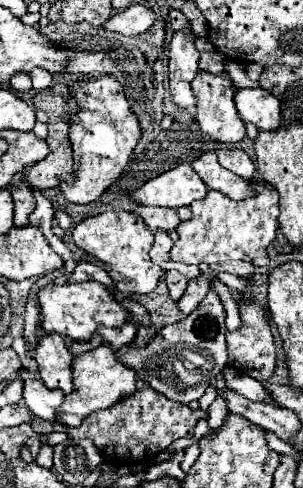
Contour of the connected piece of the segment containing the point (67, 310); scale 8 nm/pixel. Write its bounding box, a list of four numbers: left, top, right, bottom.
[38,283,128,341]

